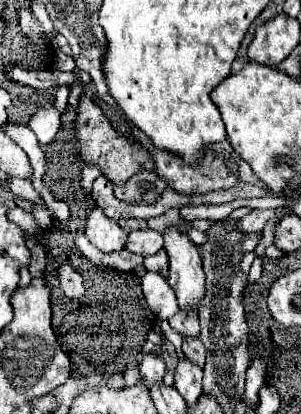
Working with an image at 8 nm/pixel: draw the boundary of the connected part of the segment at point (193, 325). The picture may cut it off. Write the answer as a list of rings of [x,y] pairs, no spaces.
[[[179,312],[169,320],[171,328],[177,330],[183,340],[185,338],[199,338],[199,318],[197,316],[185,316],[185,312]]]

